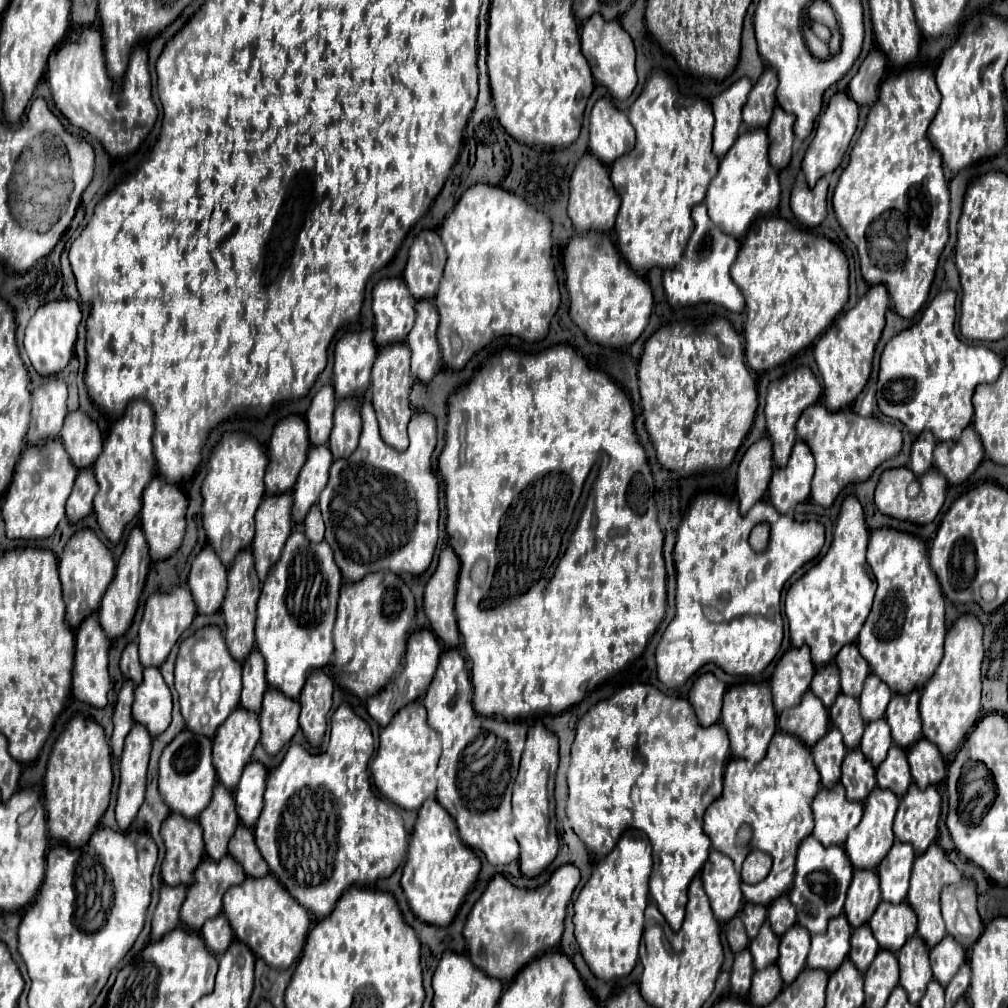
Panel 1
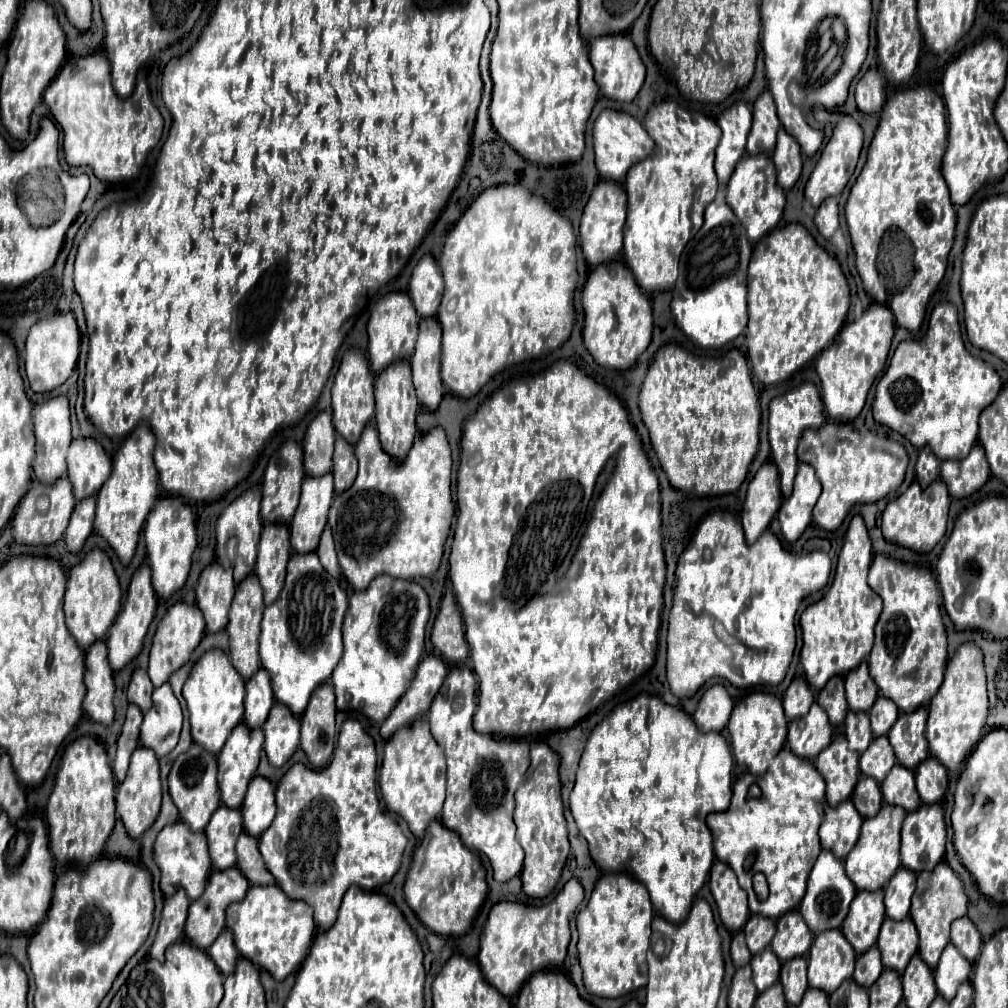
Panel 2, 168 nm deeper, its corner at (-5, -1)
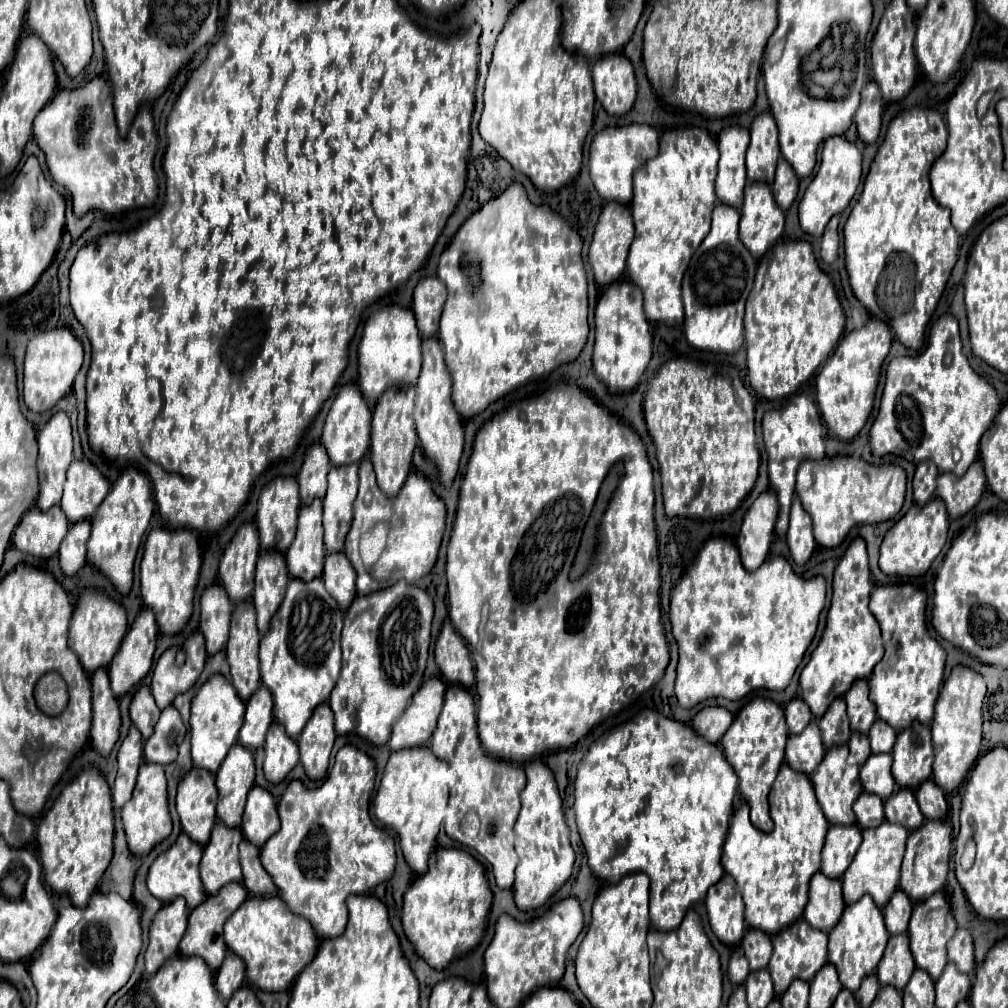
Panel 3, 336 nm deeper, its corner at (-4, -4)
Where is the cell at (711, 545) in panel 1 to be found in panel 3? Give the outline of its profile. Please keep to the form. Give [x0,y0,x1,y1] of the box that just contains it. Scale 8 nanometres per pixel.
[670,539,826,707]

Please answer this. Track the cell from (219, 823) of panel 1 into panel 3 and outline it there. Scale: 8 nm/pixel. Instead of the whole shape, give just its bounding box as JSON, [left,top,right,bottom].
[200,823,242,895]

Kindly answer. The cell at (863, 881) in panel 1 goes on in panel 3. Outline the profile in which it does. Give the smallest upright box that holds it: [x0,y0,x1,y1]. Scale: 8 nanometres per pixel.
[828,897,890,993]

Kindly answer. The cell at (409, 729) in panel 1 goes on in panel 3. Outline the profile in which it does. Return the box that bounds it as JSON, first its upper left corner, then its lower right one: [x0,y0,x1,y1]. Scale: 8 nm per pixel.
[372,747,448,875]

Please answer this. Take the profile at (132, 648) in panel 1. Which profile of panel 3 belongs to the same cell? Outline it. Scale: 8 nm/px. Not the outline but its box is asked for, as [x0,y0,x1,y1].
[130,687,160,739]

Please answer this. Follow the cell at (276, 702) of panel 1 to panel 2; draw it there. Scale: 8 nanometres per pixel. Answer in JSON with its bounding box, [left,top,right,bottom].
[261,702,299,768]

